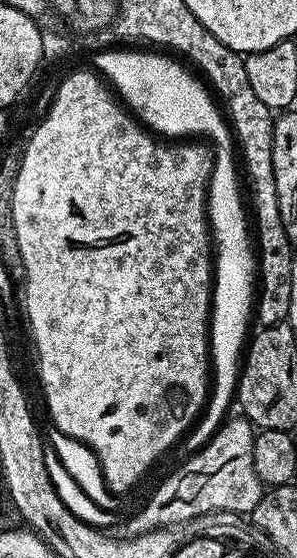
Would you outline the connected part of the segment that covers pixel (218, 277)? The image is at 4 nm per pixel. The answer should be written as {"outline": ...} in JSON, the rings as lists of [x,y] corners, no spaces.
{"outline":[[[232,134],[221,139],[213,152],[214,164],[208,197],[210,236],[214,248],[214,284],[211,288],[209,328],[212,387],[203,416],[182,442],[184,445],[181,451],[185,457],[196,454],[208,443],[224,420],[229,403],[232,404],[248,336],[247,323],[253,315],[257,291],[257,257],[247,207],[246,204],[245,207],[243,205],[239,189]]]}

